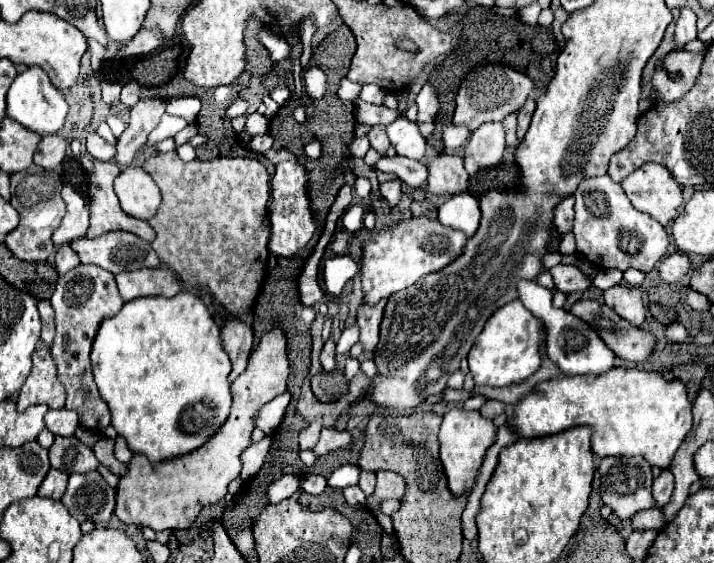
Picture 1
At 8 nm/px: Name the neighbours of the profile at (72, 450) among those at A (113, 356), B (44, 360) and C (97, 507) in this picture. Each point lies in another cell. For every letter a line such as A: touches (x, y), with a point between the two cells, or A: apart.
A: apart
B: apart
C: touches (82, 472)

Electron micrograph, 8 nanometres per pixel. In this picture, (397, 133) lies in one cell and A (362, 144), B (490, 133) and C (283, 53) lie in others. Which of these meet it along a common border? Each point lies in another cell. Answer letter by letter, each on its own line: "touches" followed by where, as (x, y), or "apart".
A: apart
B: apart
C: apart

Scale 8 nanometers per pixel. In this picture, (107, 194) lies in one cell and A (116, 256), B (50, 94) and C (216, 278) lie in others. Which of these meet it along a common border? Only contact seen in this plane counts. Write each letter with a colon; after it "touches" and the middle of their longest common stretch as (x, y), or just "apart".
A: touches (119, 230)
B: apart
C: touches (153, 230)

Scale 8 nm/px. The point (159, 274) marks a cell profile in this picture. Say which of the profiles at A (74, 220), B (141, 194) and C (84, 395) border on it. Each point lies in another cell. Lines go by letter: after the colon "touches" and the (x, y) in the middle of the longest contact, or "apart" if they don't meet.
A: apart
B: apart
C: touches (118, 290)

